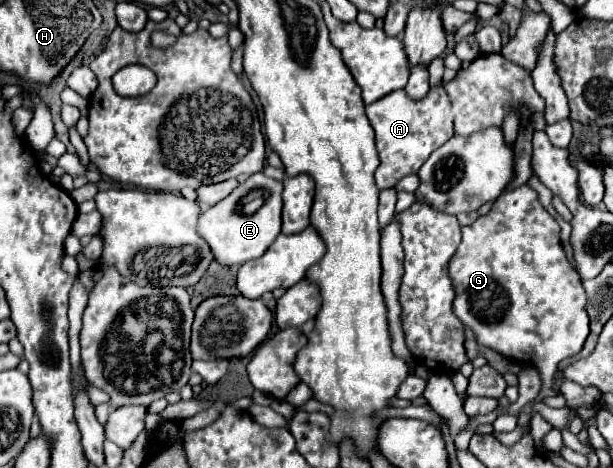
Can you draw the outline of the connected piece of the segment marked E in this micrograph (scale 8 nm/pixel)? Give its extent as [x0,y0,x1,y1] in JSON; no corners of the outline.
[197,172,283,264]

